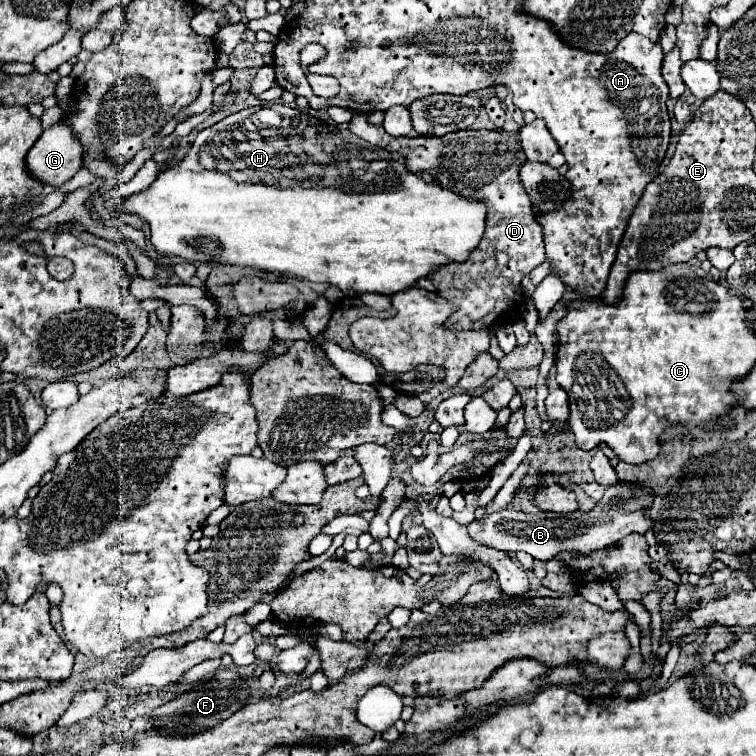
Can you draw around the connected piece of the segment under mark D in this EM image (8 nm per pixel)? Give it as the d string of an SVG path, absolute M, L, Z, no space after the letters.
M354 115L350 131L376 147L402 153L406 157L406 167L412 173L424 169L436 183L462 197L478 199L488 205L486 233L468 261L450 263L430 275L432 283L438 287L438 295L458 305L458 311L448 319L446 327L450 331L488 329L508 315L514 317L524 307L520 281L546 257L542 227L536 225L530 211L532 201L520 185L518 171L528 159L524 157L524 149L520 149L518 135L498 129L464 129L444 137L392 137L382 125L370 125L366 115Z

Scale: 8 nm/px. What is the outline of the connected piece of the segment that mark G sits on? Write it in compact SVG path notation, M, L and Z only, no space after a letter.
M64 123L46 129L26 155L26 171L38 181L60 187L82 167L82 145Z

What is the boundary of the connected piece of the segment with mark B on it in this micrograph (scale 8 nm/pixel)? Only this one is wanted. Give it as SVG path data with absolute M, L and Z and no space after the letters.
M618 483L612 487L606 487L604 499L590 511L590 513L544 513L538 511L534 515L518 513L514 509L492 513L490 517L484 517L478 521L472 521L468 525L468 533L478 543L484 543L494 549L502 551L524 551L534 559L548 561L556 557L562 551L578 551L578 553L592 553L596 549L604 549L612 543L618 543L630 533L646 533L652 529L652 521L644 517L644 509L650 507L652 497L638 485L630 483Z

